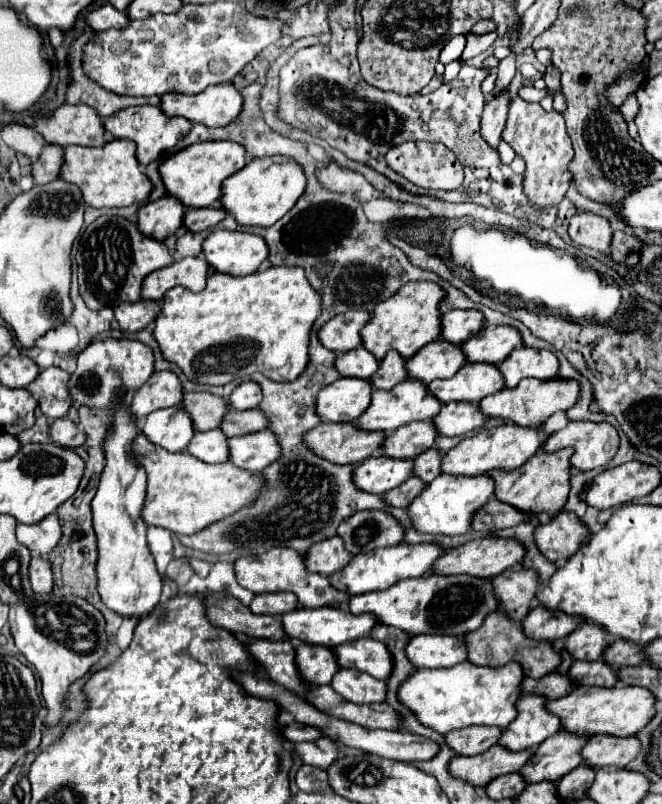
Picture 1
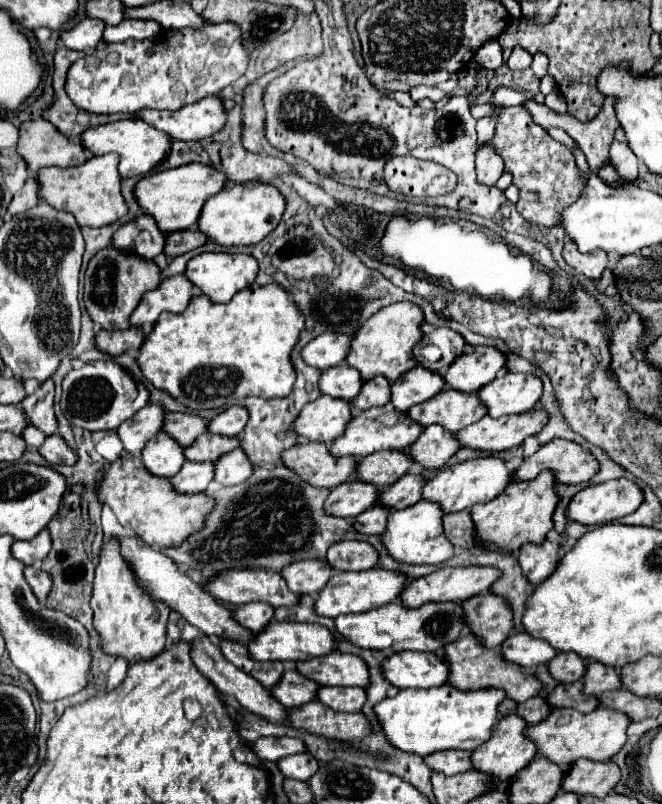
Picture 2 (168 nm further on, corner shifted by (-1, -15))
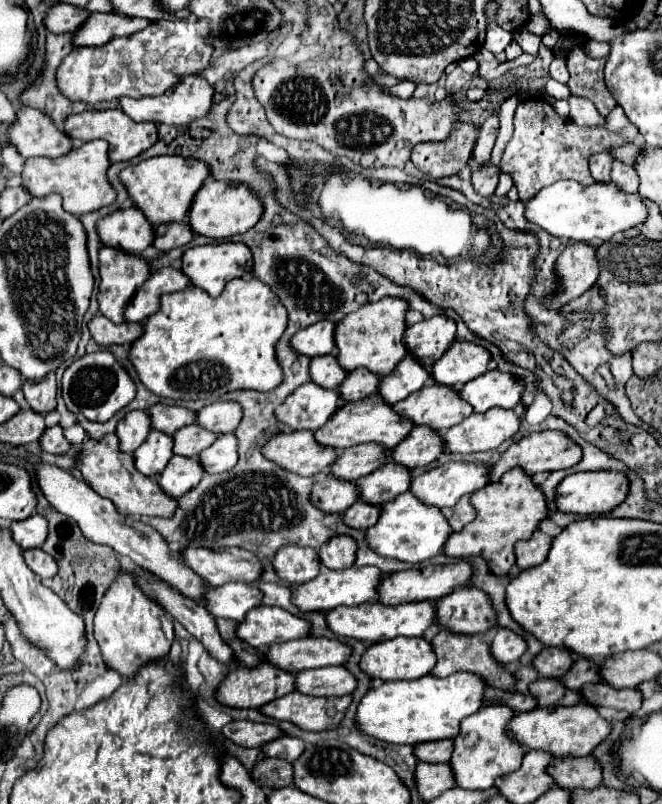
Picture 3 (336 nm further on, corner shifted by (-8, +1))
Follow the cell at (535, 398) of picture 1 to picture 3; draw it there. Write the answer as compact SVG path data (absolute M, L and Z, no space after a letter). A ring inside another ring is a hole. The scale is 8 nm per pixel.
M493 408L491 412L485 412L483 416L469 416L455 428L449 428L443 434L443 446L451 454L471 454L471 452L483 452L497 448L501 442L509 440L519 428L519 418L513 410L503 412L503 408Z

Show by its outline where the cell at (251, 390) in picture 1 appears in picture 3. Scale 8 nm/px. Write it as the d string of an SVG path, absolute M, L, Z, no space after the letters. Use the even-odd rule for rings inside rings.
M213 402L197 412L195 424L215 434L229 434L239 424L241 408L235 402Z

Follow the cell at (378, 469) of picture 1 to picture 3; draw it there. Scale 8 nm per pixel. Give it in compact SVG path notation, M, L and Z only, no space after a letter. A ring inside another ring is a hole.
M327 476L325 480L315 482L315 486L311 488L309 500L315 508L319 508L325 514L333 514L333 512L343 514L353 502L359 500L359 496L355 492L353 482Z

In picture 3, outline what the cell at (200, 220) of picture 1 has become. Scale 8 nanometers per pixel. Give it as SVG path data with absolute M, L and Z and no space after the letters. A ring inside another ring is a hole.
M175 222L175 224L159 224L155 226L155 238L153 246L159 252L169 252L173 248L185 246L193 238L193 232L187 228L185 222Z

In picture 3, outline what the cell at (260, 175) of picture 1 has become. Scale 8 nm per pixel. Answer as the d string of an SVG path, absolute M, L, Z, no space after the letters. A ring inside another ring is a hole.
M207 178L203 186L193 196L187 220L195 234L207 236L207 238L229 238L235 234L243 234L249 228L253 228L259 222L259 212L263 208L259 206L255 194L243 186L243 184L231 184L231 182L217 182Z

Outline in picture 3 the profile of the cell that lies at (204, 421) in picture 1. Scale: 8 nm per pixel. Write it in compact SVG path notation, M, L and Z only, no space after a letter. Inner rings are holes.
M155 404L149 410L151 416L151 428L159 430L167 436L173 436L177 428L183 428L187 424L195 422L195 412L179 406L165 406L165 404Z

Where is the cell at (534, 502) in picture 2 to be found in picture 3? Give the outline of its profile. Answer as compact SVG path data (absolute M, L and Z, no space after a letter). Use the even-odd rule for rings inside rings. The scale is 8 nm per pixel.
M513 468L511 472L505 472L499 482L487 484L485 488L473 492L471 504L477 512L475 520L461 532L453 532L441 552L455 560L481 556L495 576L507 576L515 564L515 544L519 540L527 540L537 530L537 524L547 516L545 496L525 472Z

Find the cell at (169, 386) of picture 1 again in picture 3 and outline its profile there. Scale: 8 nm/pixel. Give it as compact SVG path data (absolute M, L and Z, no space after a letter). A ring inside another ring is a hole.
M145 410L129 412L123 420L119 420L117 430L115 430L115 434L119 436L119 450L133 454L143 444L149 430L151 430L151 424L147 420Z

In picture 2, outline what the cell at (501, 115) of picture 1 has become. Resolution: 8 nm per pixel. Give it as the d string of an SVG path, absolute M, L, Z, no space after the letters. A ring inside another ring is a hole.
M482 144L476 152L476 174L482 184L494 186L504 172L504 160L496 154L492 144Z

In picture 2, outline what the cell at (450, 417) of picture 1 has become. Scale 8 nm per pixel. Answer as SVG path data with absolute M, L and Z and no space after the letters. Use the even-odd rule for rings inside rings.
M440 424L428 426L422 436L410 446L412 460L420 462L424 468L442 468L450 456L454 456L460 450L460 442L456 440L456 434L448 432L446 428L440 428Z

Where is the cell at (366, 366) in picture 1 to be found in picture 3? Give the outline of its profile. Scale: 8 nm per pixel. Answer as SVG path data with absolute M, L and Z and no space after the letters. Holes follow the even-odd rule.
M315 356L311 358L309 364L309 378L311 382L323 386L323 388L331 388L337 390L339 384L343 382L347 374L339 368L339 362L335 360L335 356Z

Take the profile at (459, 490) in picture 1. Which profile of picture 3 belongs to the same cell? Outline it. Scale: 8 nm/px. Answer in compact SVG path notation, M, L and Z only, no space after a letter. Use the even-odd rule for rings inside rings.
M405 492L405 494L399 494L395 500L381 504L379 520L375 526L367 528L365 538L367 538L369 548L375 554L379 554L383 558L395 558L401 562L417 564L417 562L437 556L451 532L453 530L445 526L445 520L443 520L443 514L439 508L437 510L423 508L423 504L419 504L415 500L415 496Z

